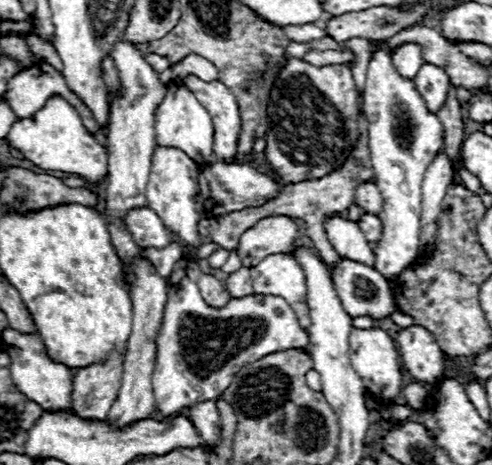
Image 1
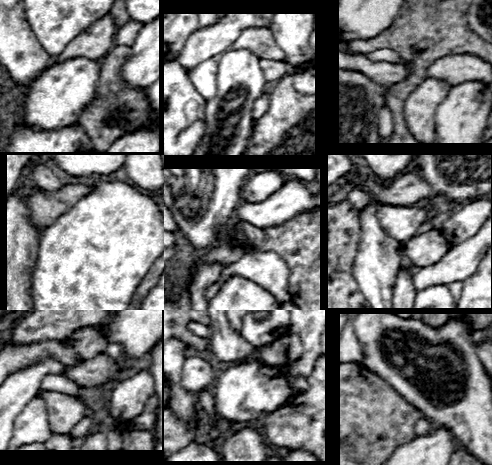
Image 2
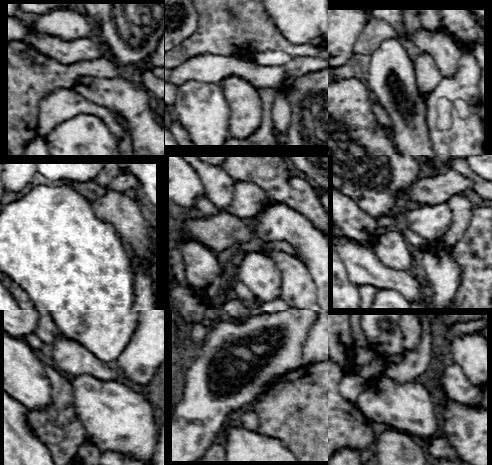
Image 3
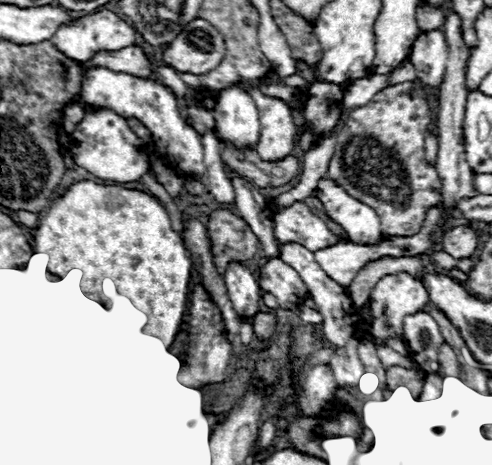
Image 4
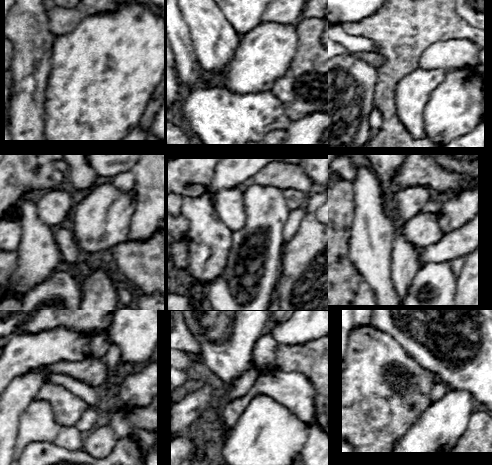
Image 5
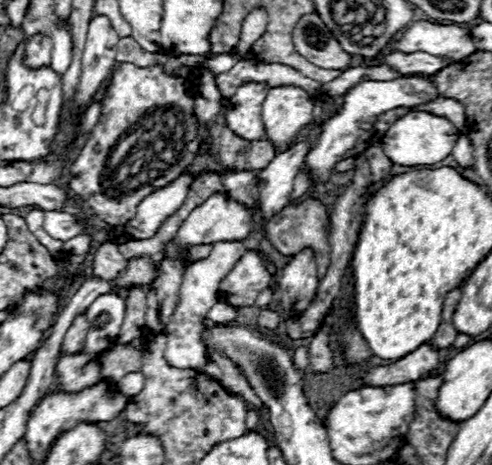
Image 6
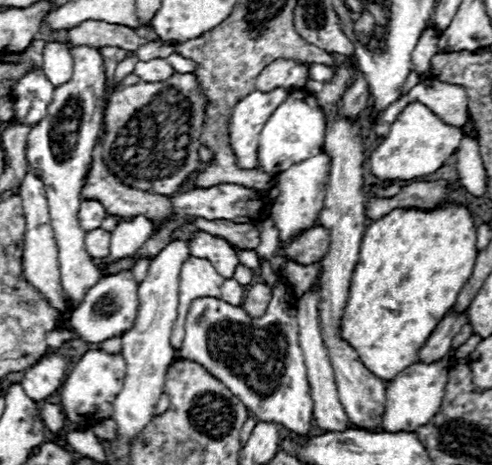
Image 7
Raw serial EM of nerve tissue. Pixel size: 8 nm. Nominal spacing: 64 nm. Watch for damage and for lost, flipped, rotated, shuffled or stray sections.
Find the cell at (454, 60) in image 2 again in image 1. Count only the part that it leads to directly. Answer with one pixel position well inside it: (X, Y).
(194, 65)

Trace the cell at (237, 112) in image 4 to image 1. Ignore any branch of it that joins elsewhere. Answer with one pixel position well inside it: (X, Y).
(180, 122)

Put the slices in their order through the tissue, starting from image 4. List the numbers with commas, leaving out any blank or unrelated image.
4, 6, 3, 2, 5, 7, 1

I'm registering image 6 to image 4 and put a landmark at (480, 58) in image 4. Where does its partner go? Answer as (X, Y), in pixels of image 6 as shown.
(56, 34)

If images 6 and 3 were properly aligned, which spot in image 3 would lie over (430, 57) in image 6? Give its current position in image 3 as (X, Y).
(73, 49)

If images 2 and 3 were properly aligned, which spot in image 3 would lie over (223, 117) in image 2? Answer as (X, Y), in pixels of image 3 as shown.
(411, 112)

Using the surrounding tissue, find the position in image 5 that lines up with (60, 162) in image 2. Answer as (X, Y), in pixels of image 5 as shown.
(234, 452)

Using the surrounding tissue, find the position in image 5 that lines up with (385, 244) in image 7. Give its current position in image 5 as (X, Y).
(75, 55)

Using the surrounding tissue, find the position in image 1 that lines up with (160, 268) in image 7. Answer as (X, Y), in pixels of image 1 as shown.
(314, 263)

